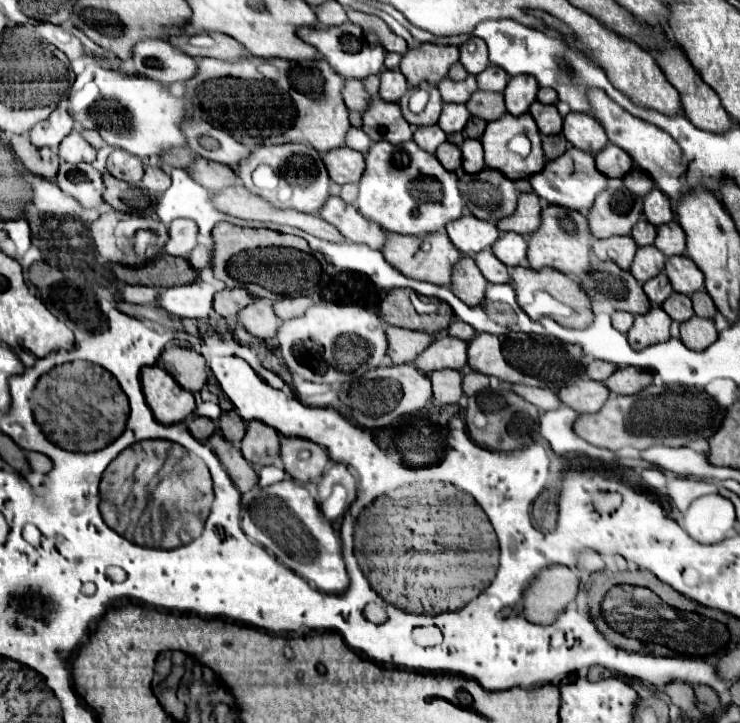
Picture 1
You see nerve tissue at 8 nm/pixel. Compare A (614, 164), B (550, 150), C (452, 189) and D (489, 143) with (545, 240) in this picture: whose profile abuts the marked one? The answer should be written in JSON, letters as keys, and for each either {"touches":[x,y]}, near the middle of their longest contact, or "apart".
{"A":"apart","B":"apart","C":"apart","D":"apart"}

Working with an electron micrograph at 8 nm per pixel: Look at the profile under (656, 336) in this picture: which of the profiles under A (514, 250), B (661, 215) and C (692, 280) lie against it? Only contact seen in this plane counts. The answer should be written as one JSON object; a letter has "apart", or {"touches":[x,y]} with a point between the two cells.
{"A":"apart","B":"apart","C":"apart"}

